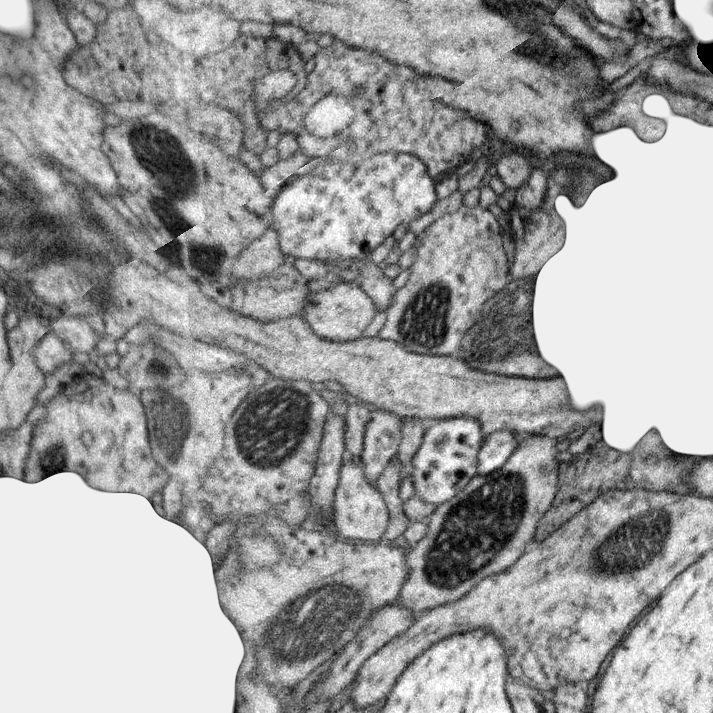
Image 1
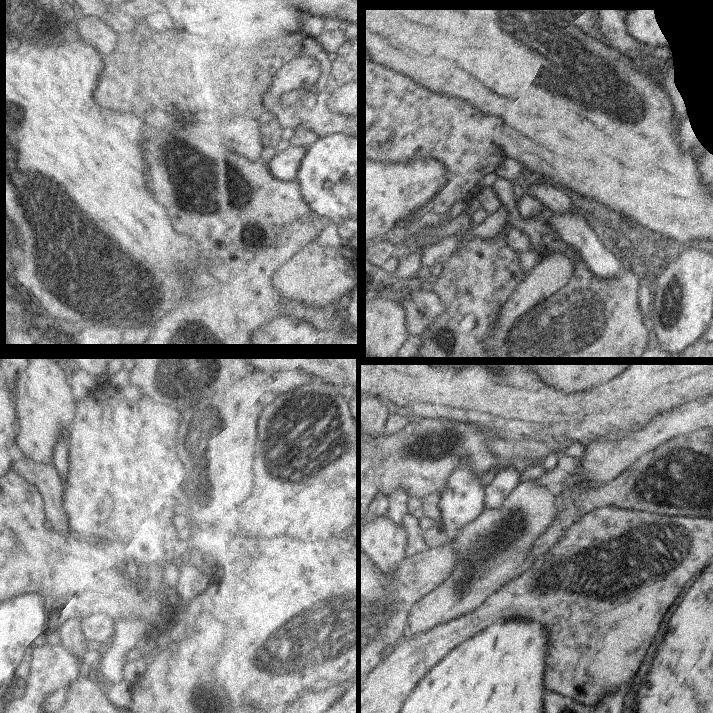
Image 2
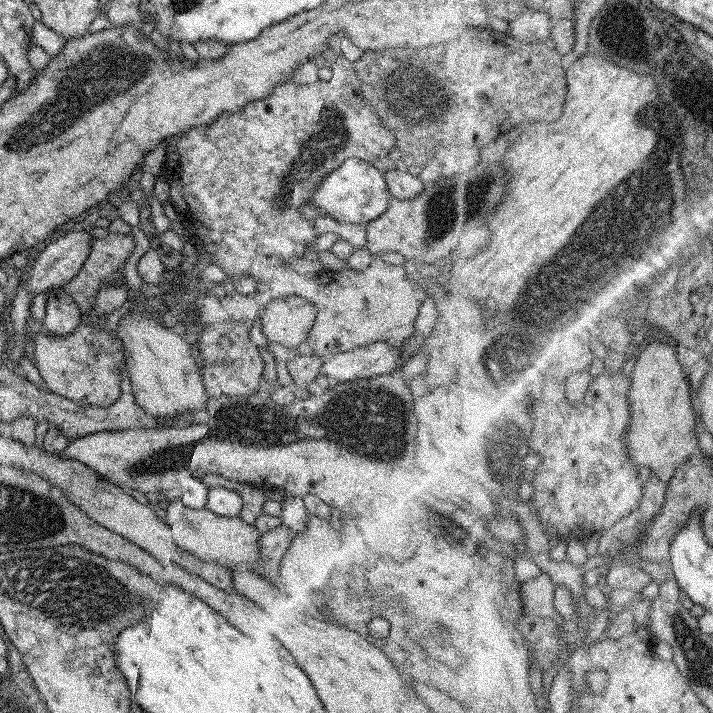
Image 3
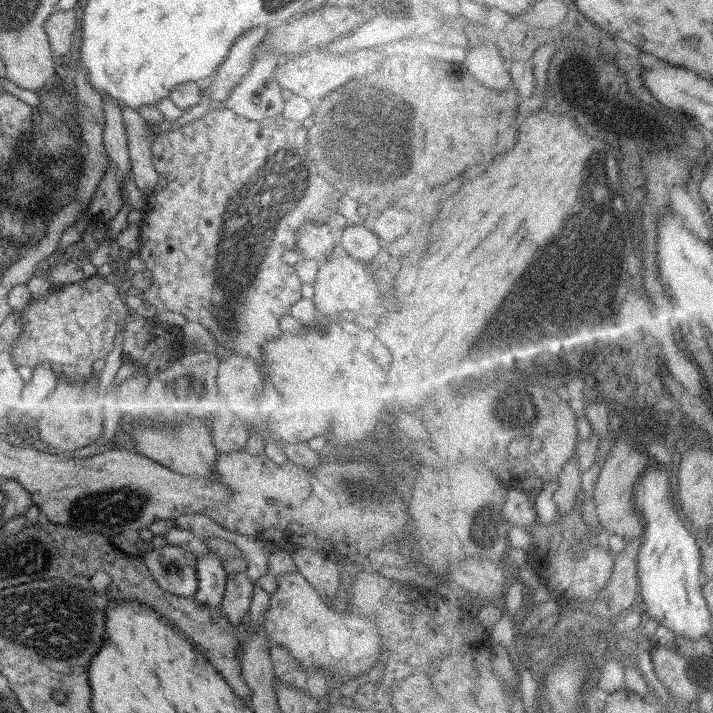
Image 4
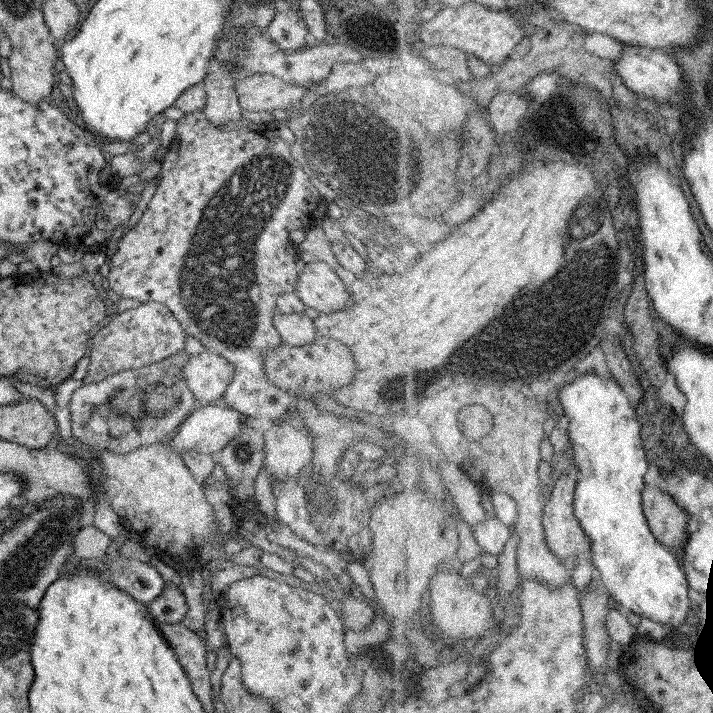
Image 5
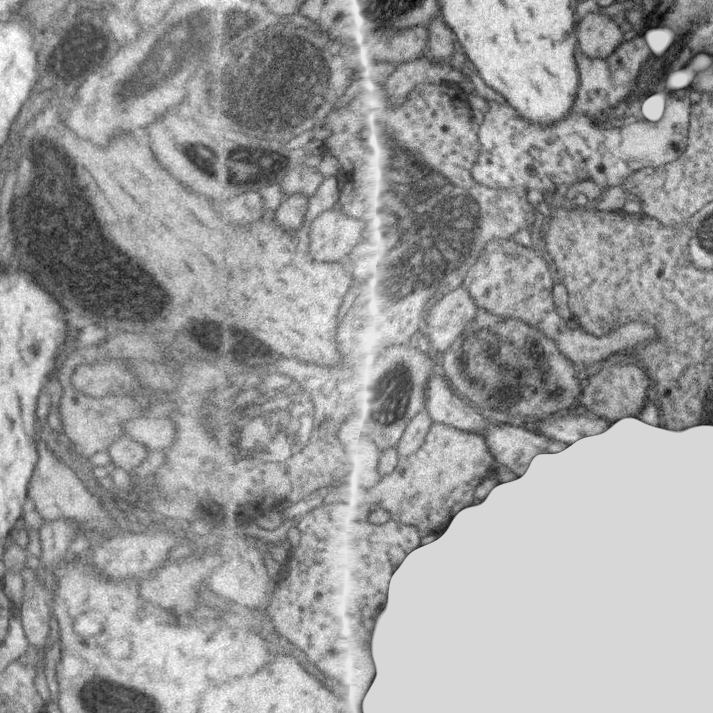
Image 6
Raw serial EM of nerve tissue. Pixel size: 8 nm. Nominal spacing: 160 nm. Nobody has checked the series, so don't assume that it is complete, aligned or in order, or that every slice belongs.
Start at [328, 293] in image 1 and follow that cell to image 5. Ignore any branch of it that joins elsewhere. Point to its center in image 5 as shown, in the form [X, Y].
[208, 376]

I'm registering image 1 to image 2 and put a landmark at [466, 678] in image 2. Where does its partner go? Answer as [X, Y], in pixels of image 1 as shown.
[450, 662]

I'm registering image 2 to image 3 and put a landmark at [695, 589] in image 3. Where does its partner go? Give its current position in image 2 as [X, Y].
[27, 626]

